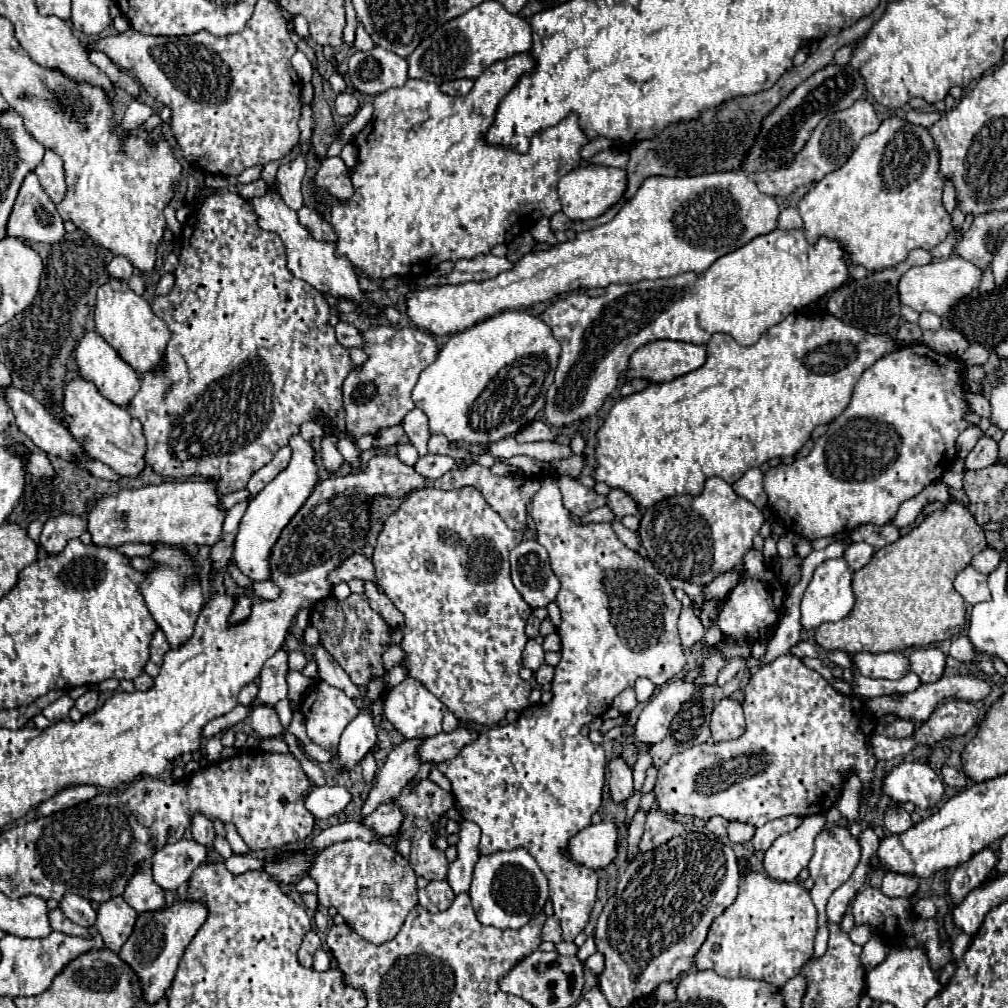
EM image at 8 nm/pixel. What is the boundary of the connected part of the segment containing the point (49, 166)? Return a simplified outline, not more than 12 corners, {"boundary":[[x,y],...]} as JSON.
{"boundary":[[47,149],[33,173],[55,205],[65,197],[61,157]]}

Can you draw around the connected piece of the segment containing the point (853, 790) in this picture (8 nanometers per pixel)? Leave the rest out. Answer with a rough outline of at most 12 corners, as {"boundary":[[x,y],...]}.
{"boundary":[[851,771],[835,809],[851,821],[851,833],[859,837],[861,779]]}

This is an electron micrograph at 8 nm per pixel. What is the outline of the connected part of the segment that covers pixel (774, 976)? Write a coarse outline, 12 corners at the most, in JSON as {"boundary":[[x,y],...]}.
{"boundary":[[747,873],[695,969],[781,989],[813,957],[803,885]]}

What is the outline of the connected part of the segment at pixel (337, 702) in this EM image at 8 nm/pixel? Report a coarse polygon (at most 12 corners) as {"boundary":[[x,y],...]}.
{"boundary":[[319,681],[301,703],[309,739],[337,755],[359,709]]}

